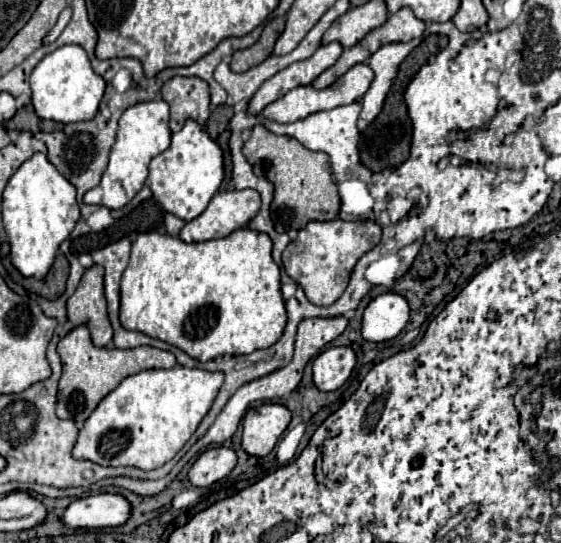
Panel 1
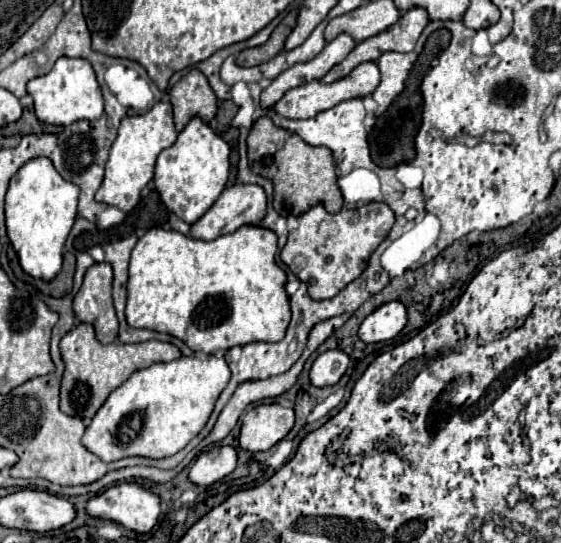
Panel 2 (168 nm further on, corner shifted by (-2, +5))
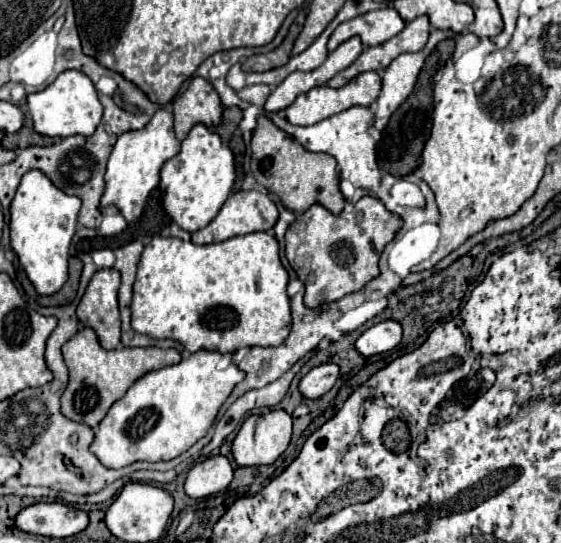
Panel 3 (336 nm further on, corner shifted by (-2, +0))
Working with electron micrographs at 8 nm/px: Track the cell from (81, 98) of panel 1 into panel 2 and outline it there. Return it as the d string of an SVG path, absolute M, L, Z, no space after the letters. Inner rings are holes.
M59 57L47 75L35 77L27 83L27 91L33 97L35 115L41 123L71 125L79 119L99 119L103 115L103 95L97 83L95 71L87 59Z

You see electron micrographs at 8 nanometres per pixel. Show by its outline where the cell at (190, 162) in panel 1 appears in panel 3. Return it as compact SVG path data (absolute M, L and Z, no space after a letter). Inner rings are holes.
M203 124L191 128L189 136L181 144L181 152L165 162L161 168L161 192L165 212L183 228L193 234L195 230L205 228L221 210L235 182L235 162L233 152L223 140L209 132Z

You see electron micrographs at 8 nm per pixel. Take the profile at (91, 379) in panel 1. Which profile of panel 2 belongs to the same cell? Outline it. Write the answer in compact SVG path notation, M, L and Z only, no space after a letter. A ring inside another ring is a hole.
M79 323L61 339L61 355L65 361L65 373L61 381L61 411L65 415L73 415L89 421L97 413L97 409L105 403L109 393L115 387L119 387L131 373L159 361L179 359L181 351L173 343L161 343L155 339L135 345L123 345L123 343L101 345L95 339L91 325Z

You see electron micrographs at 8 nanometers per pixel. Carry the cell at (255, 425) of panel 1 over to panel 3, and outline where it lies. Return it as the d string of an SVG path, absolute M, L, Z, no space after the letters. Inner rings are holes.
M269 410L269 412L247 416L243 426L239 428L235 440L233 440L233 446L231 446L235 464L241 468L273 464L289 446L291 426L293 426L293 420L285 410Z

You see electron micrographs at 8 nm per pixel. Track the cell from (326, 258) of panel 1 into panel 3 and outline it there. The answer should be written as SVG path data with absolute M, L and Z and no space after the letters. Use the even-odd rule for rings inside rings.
M363 196L355 204L347 204L341 214L331 214L321 204L297 216L285 234L285 256L299 280L305 284L303 302L307 308L331 304L351 292L363 288L369 280L379 276L379 256L383 248L395 238L403 220L389 212L381 200Z

